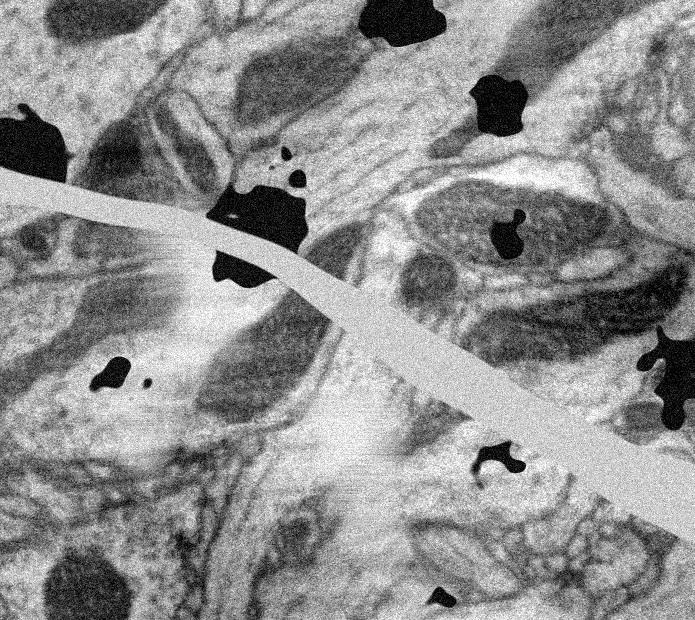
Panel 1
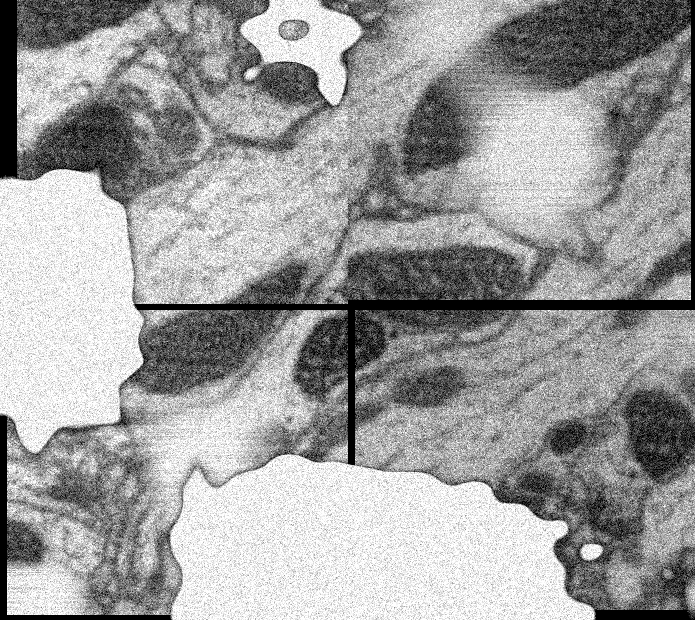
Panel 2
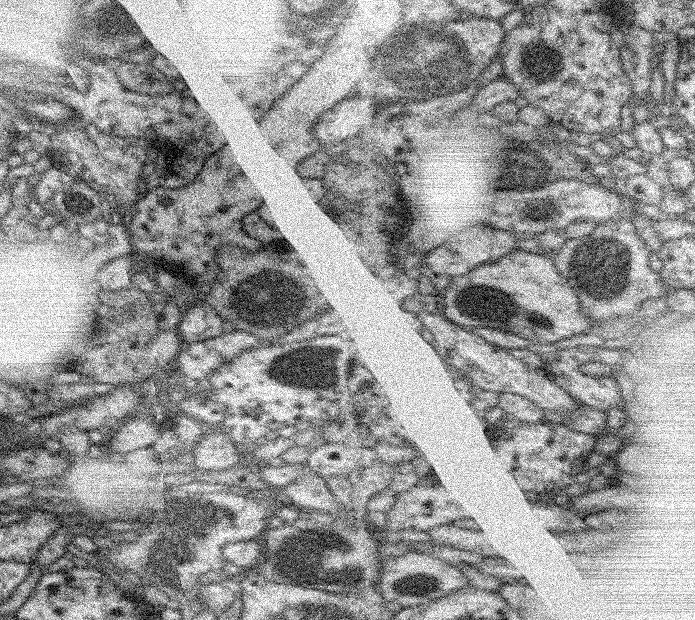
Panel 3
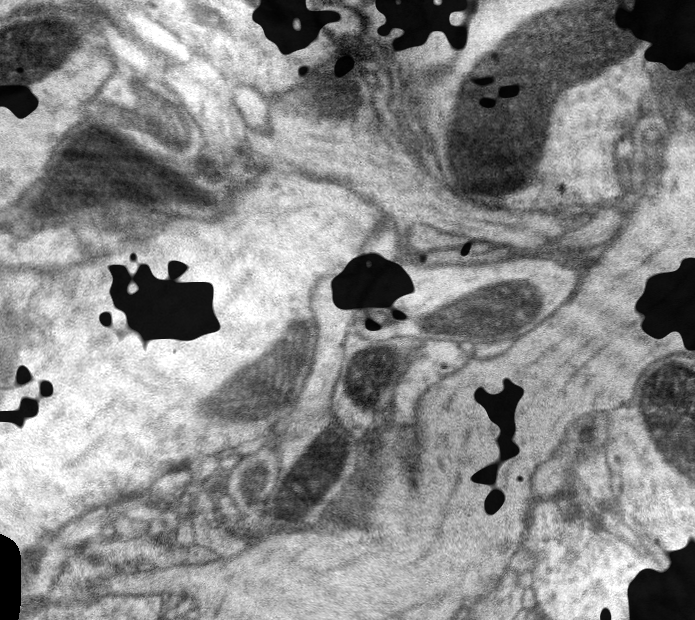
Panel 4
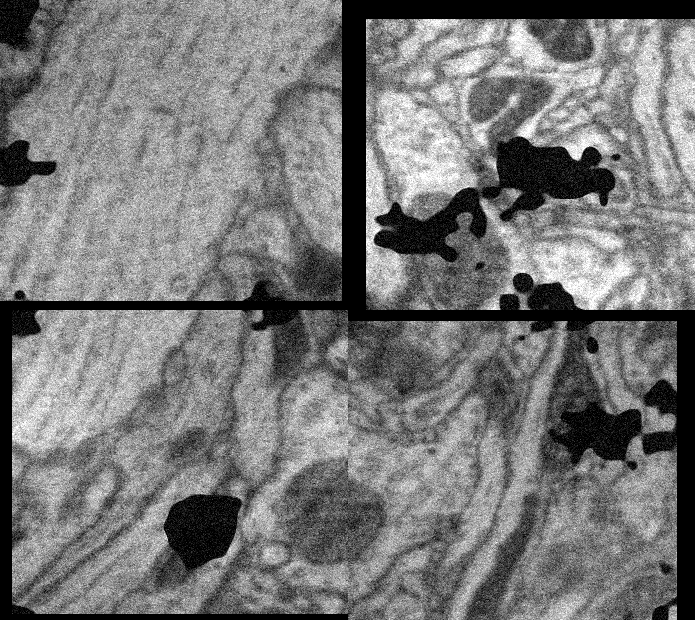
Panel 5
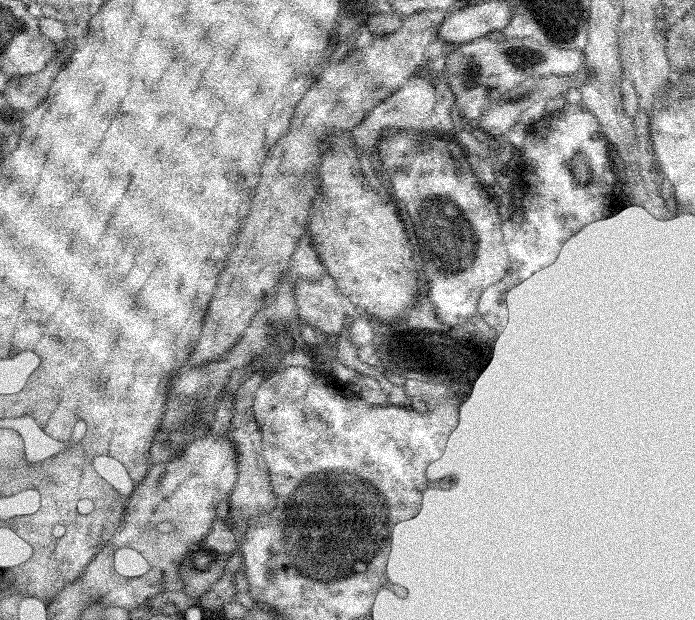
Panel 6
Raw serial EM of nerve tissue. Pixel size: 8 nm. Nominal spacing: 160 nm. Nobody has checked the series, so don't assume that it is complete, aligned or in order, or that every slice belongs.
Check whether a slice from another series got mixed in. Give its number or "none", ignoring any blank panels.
3

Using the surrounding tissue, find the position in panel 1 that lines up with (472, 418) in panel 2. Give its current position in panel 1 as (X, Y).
(557, 371)

